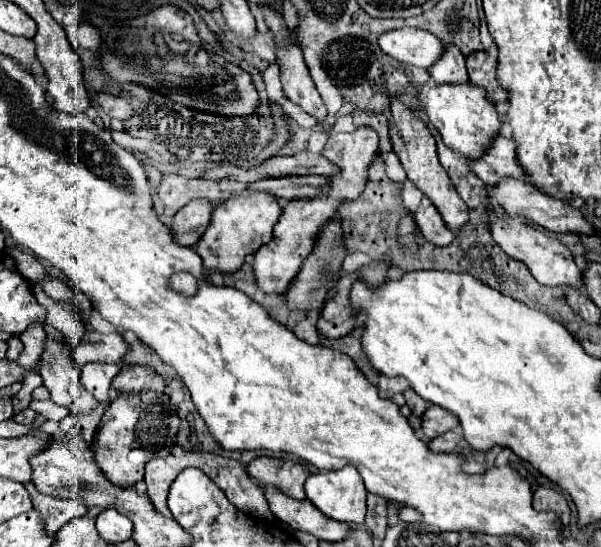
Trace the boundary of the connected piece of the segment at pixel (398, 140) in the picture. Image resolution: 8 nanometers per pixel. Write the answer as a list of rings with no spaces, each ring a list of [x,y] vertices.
[[[395,97],[391,99],[389,137],[391,137],[391,143],[393,143],[393,151],[397,153],[401,165],[407,173],[407,179],[413,181],[433,201],[433,205],[437,207],[437,211],[441,213],[443,221],[449,225],[449,229],[453,229],[453,231],[461,229],[469,221],[469,211],[467,211],[467,205],[463,203],[463,199],[459,197],[459,193],[455,193],[455,187],[451,185],[451,179],[447,177],[443,165],[439,163],[435,139],[433,139],[431,131],[427,129],[425,121],[415,117],[413,111]]]

